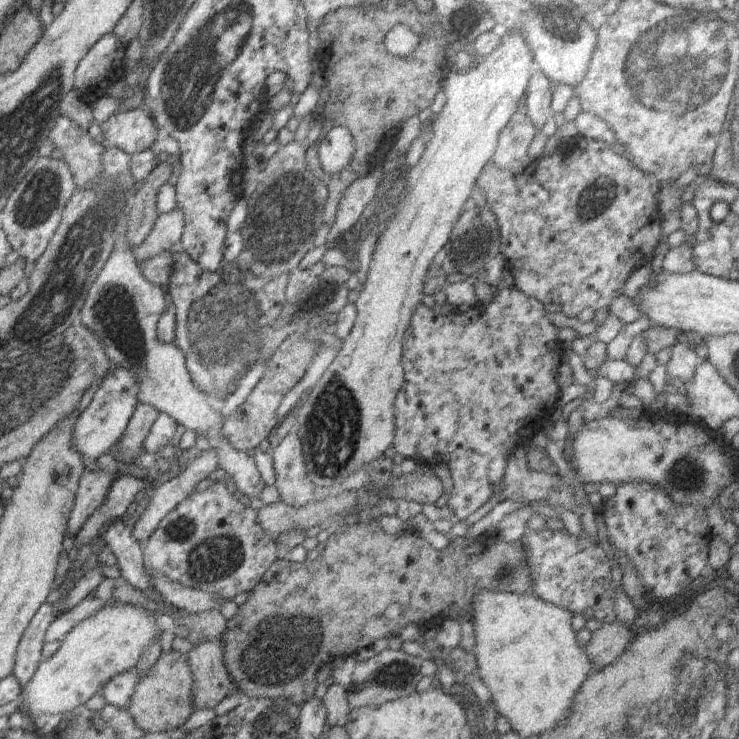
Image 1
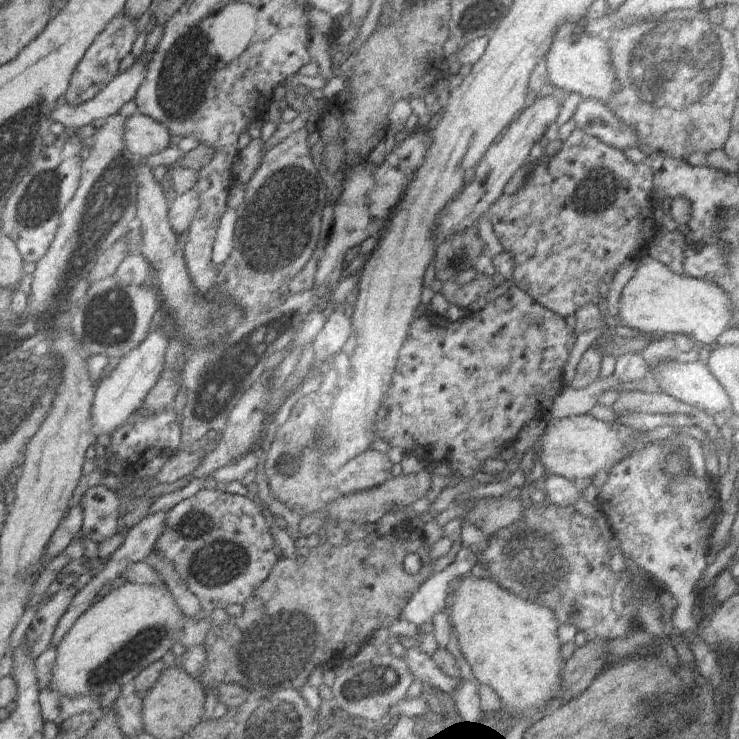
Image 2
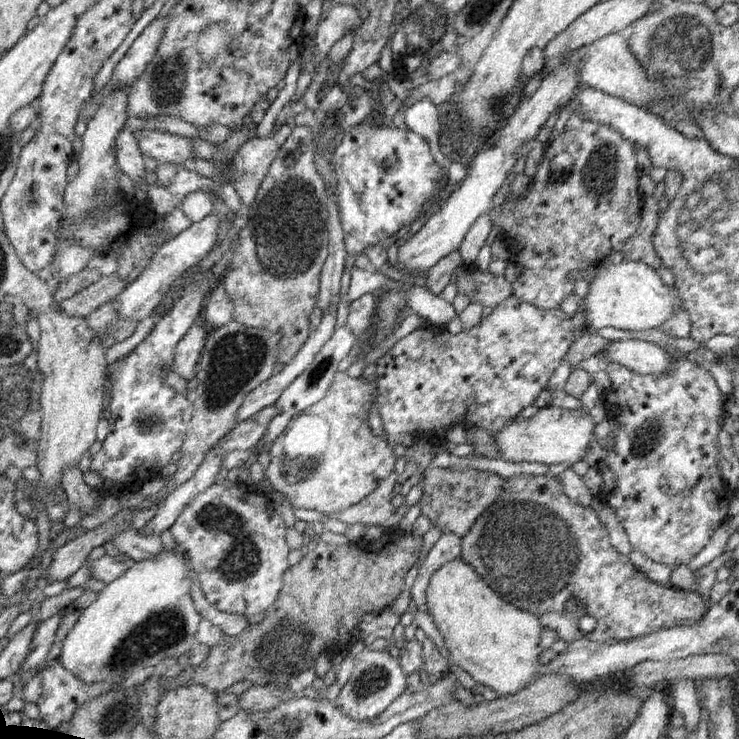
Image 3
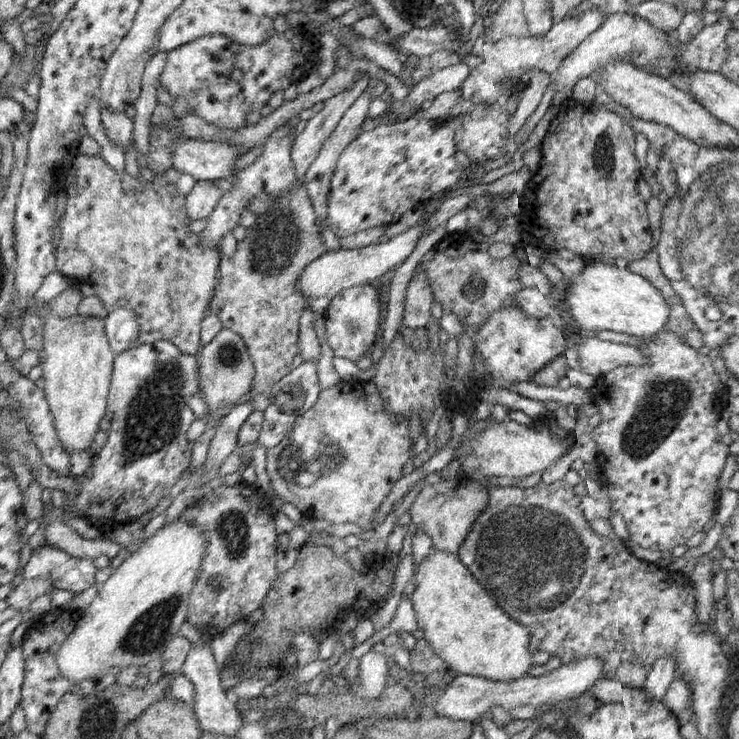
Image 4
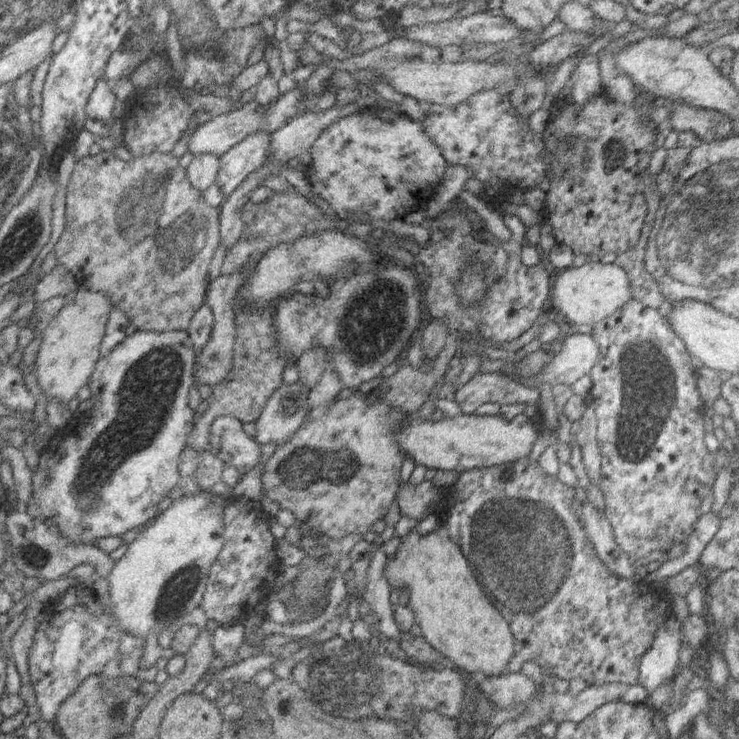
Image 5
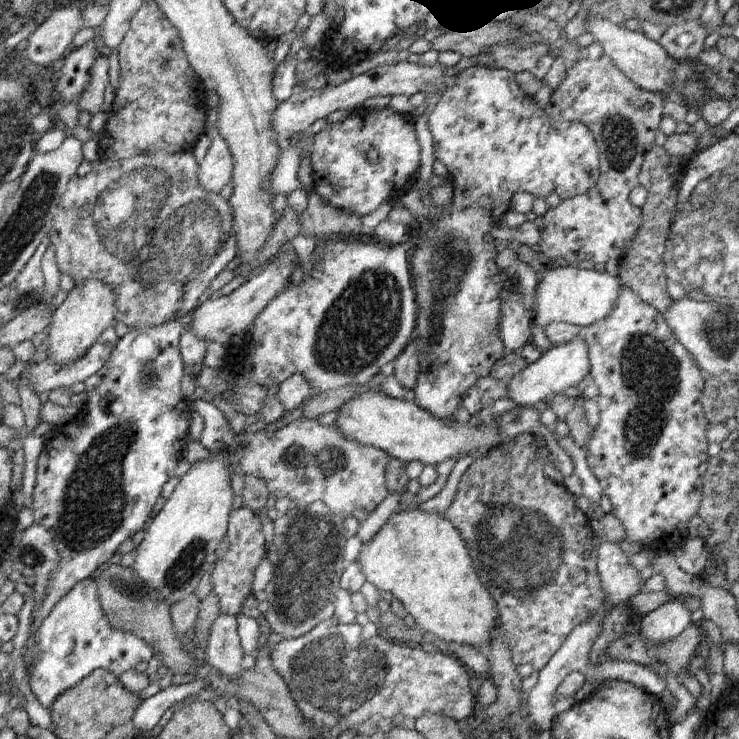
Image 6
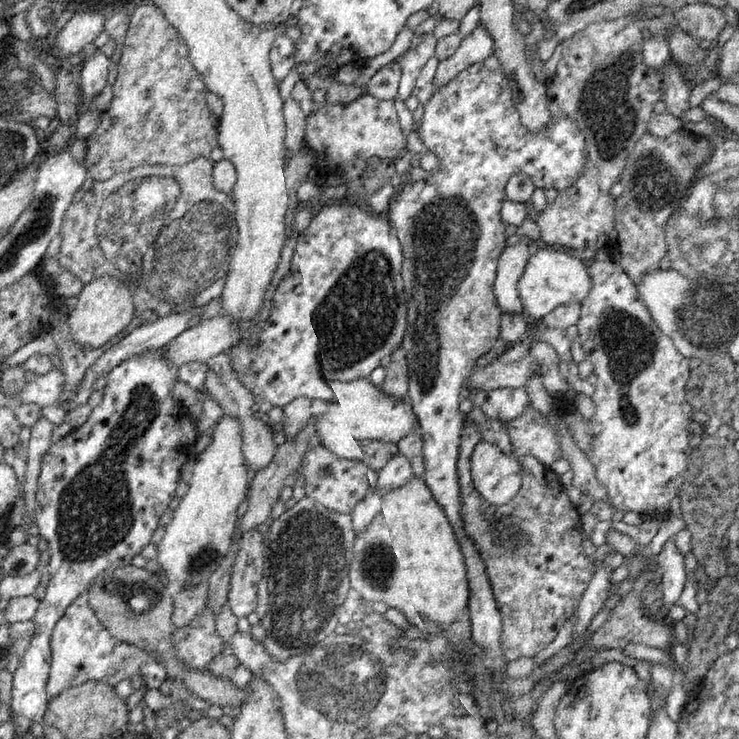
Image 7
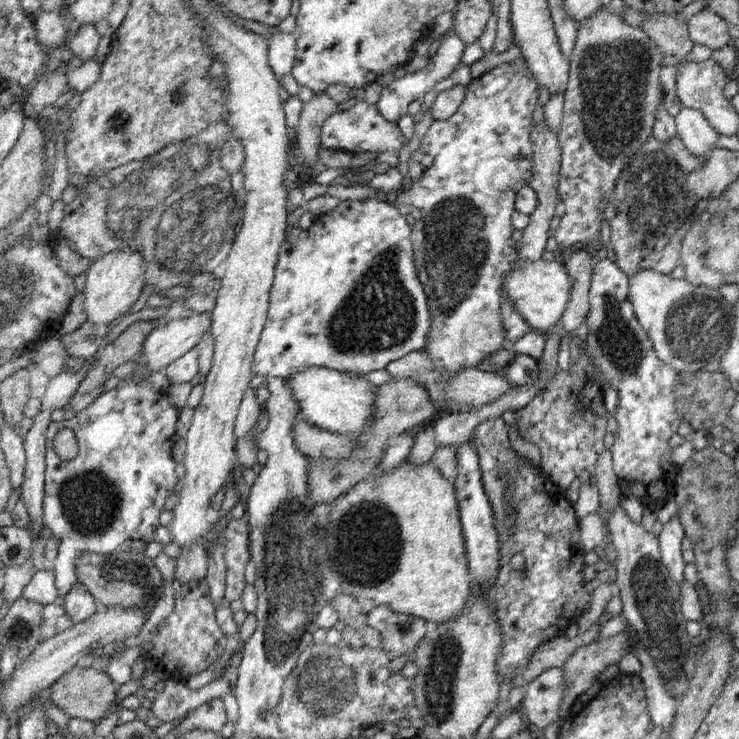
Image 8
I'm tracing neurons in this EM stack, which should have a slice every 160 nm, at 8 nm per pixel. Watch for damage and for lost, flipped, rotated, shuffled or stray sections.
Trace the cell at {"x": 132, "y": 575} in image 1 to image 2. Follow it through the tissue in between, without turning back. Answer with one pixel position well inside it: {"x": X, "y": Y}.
{"x": 102, "y": 508}

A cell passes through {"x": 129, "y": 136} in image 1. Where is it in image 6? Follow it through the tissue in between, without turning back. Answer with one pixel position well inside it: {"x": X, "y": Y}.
{"x": 296, "y": 116}

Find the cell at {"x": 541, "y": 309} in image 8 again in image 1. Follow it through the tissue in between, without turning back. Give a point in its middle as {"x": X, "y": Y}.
{"x": 693, "y": 302}

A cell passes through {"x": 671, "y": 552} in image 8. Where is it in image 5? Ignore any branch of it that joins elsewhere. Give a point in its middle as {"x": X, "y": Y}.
{"x": 661, "y": 664}

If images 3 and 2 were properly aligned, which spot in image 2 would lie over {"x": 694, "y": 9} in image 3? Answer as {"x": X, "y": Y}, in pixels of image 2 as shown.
{"x": 690, "y": 25}

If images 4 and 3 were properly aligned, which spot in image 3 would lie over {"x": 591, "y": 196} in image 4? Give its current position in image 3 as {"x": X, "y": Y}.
{"x": 589, "y": 199}

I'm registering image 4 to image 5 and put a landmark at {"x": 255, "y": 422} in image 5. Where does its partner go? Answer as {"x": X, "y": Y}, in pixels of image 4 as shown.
{"x": 255, "y": 415}

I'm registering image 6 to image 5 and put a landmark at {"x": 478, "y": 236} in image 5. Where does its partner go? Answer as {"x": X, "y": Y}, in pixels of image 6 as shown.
{"x": 464, "y": 234}

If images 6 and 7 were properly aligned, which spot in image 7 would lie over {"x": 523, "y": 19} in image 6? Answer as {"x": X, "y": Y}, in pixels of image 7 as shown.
{"x": 519, "y": 8}

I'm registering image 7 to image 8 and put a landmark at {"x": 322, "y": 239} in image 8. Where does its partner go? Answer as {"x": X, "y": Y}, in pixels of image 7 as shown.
{"x": 308, "y": 240}

